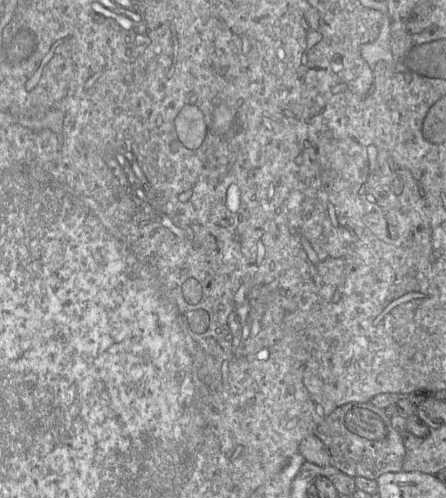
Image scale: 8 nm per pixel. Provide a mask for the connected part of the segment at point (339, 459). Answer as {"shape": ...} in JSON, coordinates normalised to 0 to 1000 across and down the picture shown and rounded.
{"shape":[[[785,807],[756,817],[709,859],[706,873],[724,888],[742,920],[742,936],[791,960],[818,958],[843,964],[870,948],[897,948],[913,908],[897,869],[877,849],[861,821],[832,807]]]}

